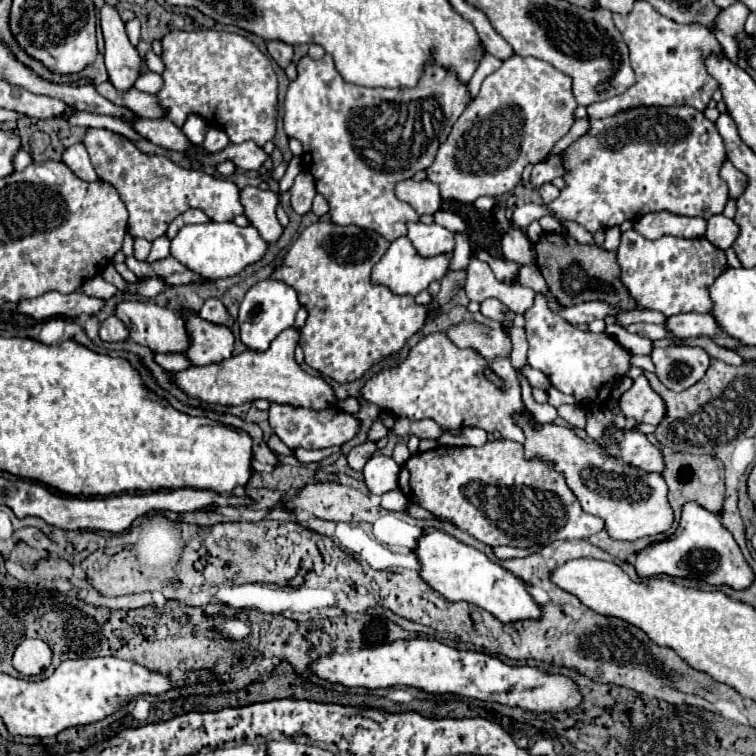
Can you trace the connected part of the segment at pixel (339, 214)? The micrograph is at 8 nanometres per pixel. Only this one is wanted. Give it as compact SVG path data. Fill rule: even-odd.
M485 53L481 59L473 79L467 85L457 83L457 77L437 69L427 67L425 75L417 83L417 87L399 87L399 89L369 89L343 81L333 65L333 57L325 55L319 61L311 57L303 57L297 65L297 79L291 81L287 97L285 97L285 133L287 137L295 137L303 145L303 169L307 165L309 173L315 177L317 191L329 203L331 221L337 225L357 225L361 229L371 229L383 235L387 241L395 241L401 235L407 235L407 223L419 221L419 215L409 207L409 203L401 203L395 197L393 187L401 179L409 179L419 169L427 169L433 163L433 155L437 147L447 139L453 123L459 119L467 103L479 93L479 87L487 75L491 75L497 67L501 67L499 59Z

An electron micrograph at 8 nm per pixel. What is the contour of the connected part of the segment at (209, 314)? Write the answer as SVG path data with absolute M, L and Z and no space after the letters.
M207 299L205 305L201 307L199 315L215 325L225 325L227 323L227 309L219 299Z

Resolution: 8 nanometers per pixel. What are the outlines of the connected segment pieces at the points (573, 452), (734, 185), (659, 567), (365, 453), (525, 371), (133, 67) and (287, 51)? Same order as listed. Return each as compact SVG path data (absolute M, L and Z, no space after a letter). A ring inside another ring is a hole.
M523 415L517 417L517 423L525 427L525 457L553 461L555 469L565 475L567 485L577 495L583 511L601 517L605 521L605 531L613 539L635 541L671 529L673 509L667 499L667 483L661 475L637 471L637 467L629 467L627 463L621 463L621 459L605 459L595 441L587 443L569 427L529 423Z
M725 161L723 163L723 167L721 167L721 179L727 183L727 187L729 187L729 199L739 199L739 195L745 191L745 187L747 187L747 177L741 173L741 171L737 171L729 161Z
M687 503L683 507L679 529L669 539L637 553L635 569L639 577L665 573L673 577L703 579L709 585L729 585L733 589L747 589L755 579L753 569L747 565L733 535L721 525L721 517L709 513L707 509L695 503Z
M363 443L363 445L359 445L359 447L353 447L353 449L349 451L349 455L347 455L349 467L355 469L355 471L361 471L363 465L367 463L367 459L369 459L375 451L377 451L375 443Z
M525 365L525 367L521 367L521 375L529 381L531 387L543 389L543 391L549 389L549 379L545 379L545 375L541 375L541 371Z
M105 3L101 7L101 31L105 39L105 67L109 81L119 91L127 91L133 85L133 79L139 75L141 57L129 43L125 23L113 5Z
M267 41L269 55L277 61L281 69L285 69L293 61L293 47L287 43L277 43L277 41Z

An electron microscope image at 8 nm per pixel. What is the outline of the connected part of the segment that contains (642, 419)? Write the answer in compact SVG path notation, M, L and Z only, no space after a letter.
M645 375L633 381L633 387L619 399L621 411L627 419L637 423L659 425L665 419L665 401L651 389Z

